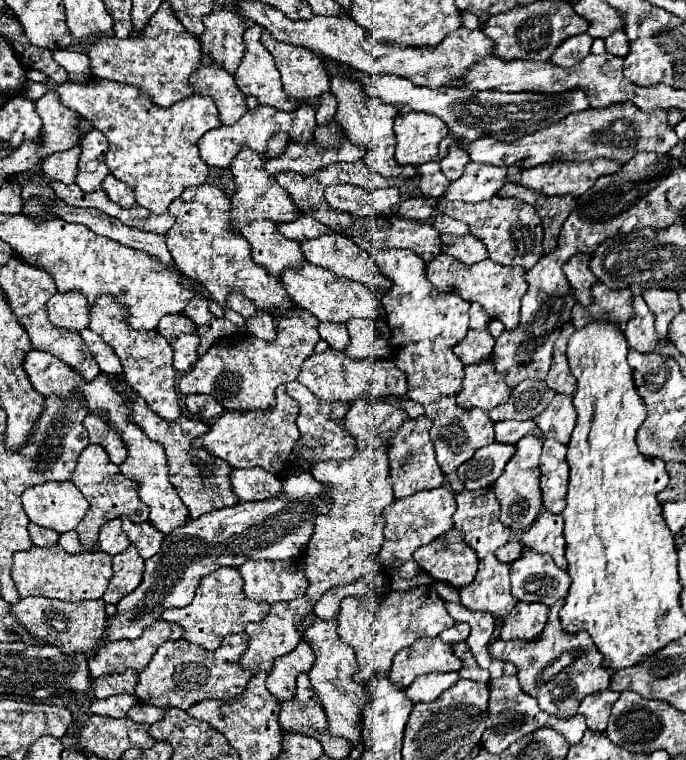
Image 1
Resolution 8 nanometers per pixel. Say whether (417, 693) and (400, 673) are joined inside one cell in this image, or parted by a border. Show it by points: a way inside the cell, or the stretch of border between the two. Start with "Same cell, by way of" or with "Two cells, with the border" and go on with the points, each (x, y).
Two cells, with the border (405, 688), (408, 688), (414, 682), (415, 678), (418, 678), (422, 675), (427, 675), (435, 672), (458, 672)

